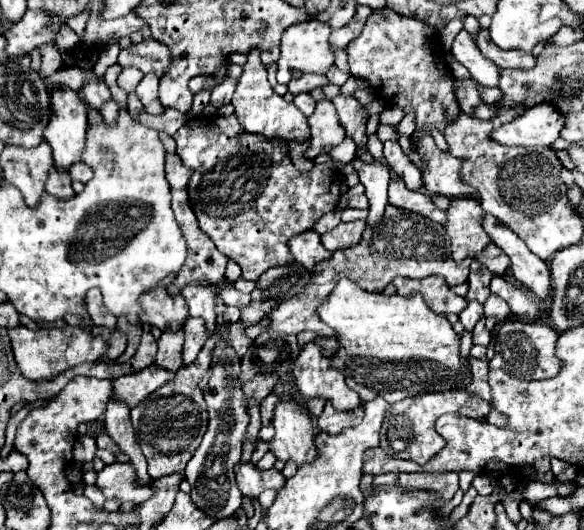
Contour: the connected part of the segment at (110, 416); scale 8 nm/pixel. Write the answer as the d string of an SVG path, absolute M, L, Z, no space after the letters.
M110 398L108 410L104 414L104 424L110 438L122 448L126 456L130 456L130 462L136 466L138 480L142 484L148 484L150 476L146 472L146 458L142 456L142 450L138 448L138 442L134 436L134 428L130 422L130 408L126 408L126 404L122 404L120 400Z

